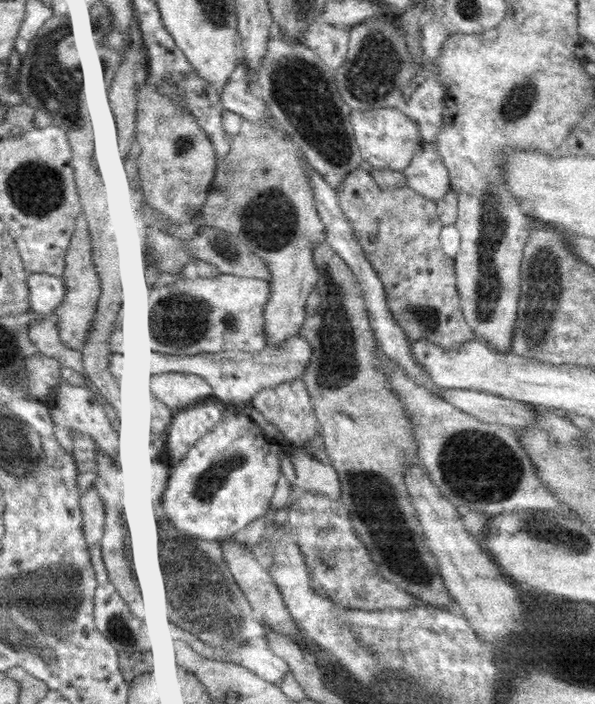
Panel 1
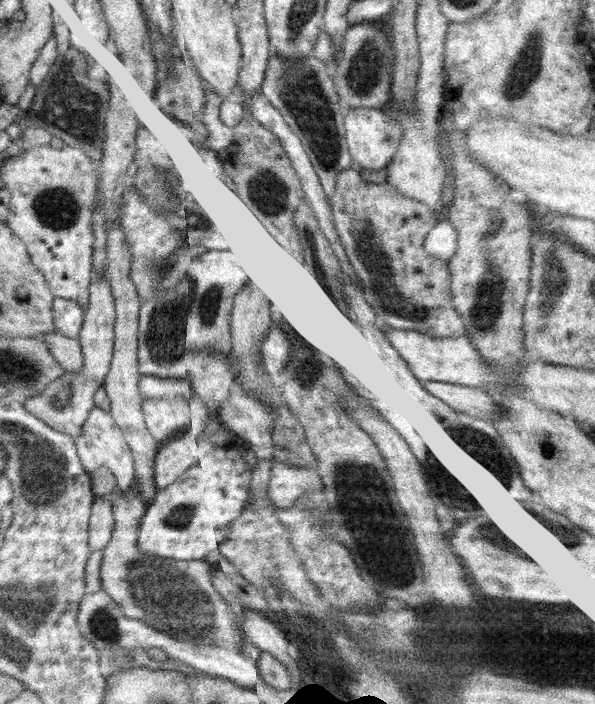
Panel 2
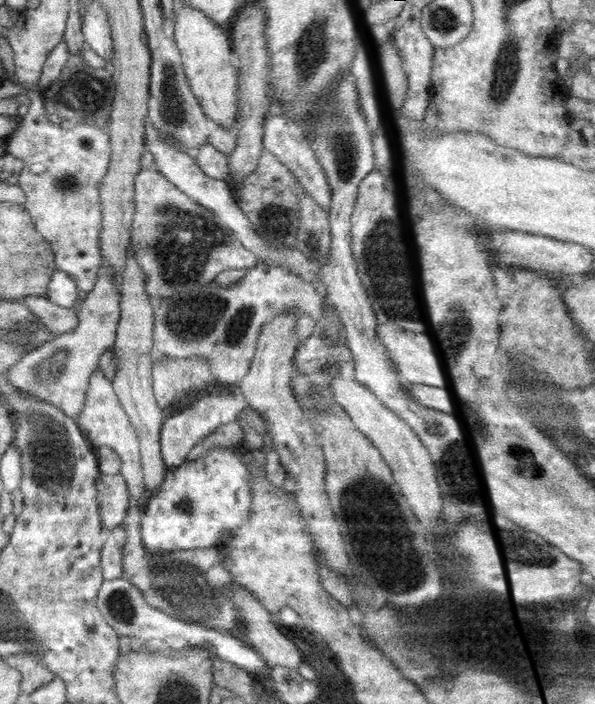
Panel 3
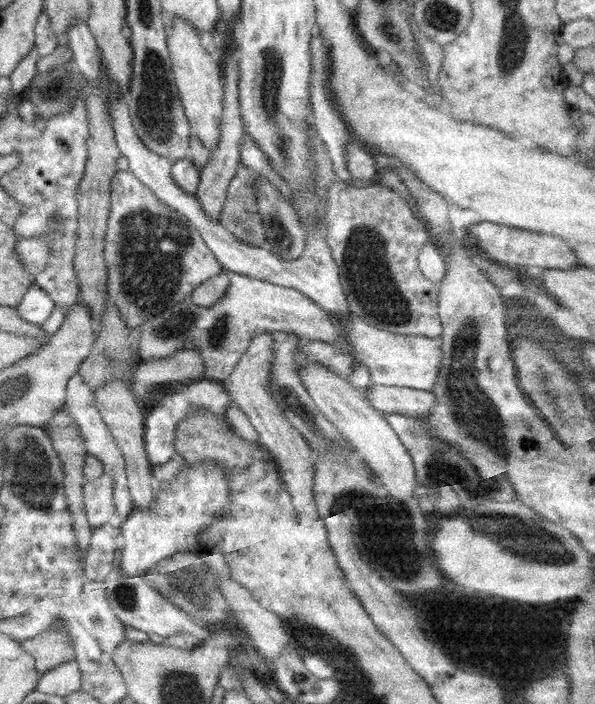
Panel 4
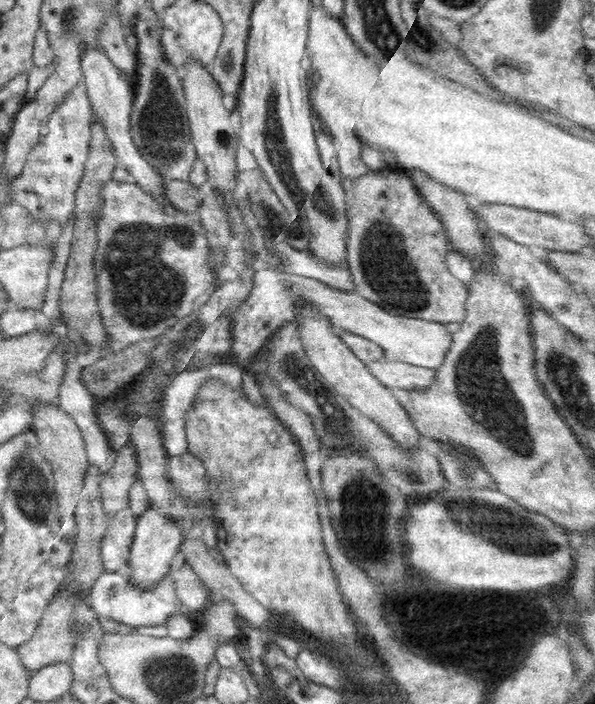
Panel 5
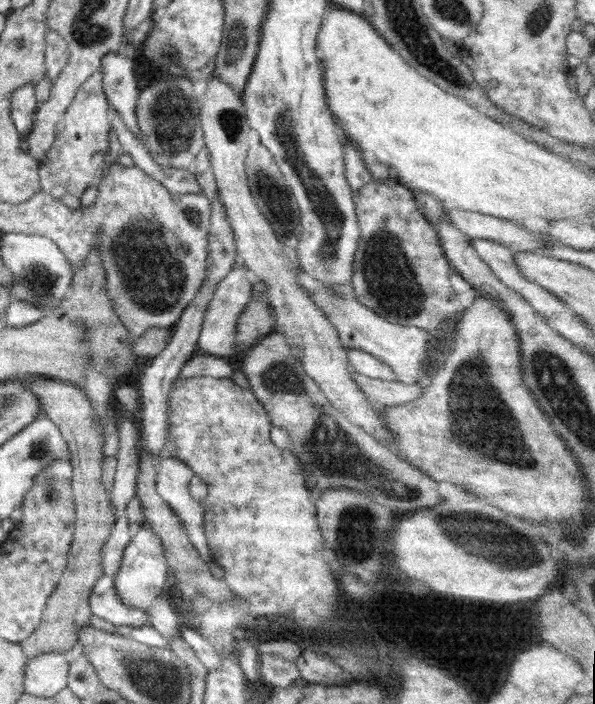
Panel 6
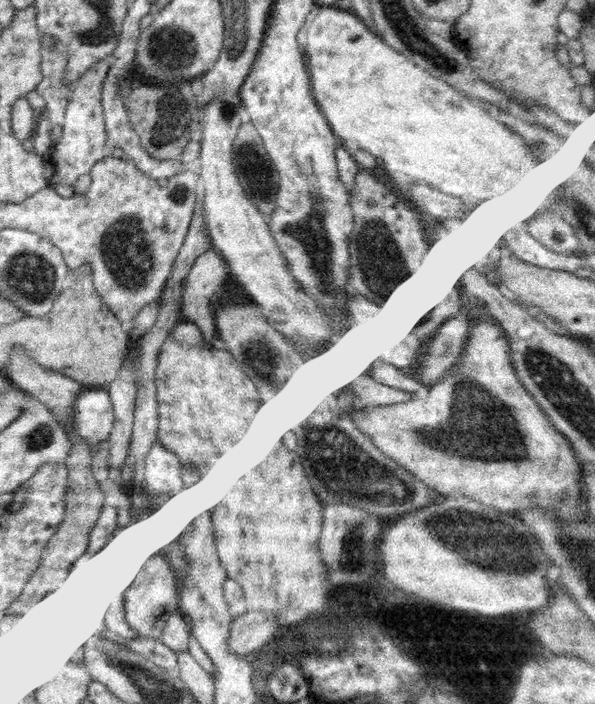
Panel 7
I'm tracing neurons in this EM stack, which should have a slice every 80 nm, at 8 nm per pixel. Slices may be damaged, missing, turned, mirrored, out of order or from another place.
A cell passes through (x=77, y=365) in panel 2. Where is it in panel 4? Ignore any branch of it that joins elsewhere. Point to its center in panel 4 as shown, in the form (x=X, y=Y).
(x=5, y=319)

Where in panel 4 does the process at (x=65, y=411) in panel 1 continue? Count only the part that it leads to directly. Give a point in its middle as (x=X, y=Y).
(x=80, y=405)

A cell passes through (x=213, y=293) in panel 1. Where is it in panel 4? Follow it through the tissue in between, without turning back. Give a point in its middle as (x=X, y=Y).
(x=222, y=334)

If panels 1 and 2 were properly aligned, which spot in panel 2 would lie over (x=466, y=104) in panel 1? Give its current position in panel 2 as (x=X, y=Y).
(x=462, y=92)

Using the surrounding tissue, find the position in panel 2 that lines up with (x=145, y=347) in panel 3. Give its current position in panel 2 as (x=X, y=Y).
(x=137, y=370)

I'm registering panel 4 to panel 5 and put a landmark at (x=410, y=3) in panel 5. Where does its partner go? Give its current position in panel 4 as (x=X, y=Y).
(x=418, y=3)

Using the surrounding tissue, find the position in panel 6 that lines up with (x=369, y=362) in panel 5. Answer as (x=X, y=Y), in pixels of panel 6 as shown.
(x=368, y=379)

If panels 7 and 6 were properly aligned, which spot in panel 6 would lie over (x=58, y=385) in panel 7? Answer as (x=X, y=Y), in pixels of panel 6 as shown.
(x=63, y=392)

